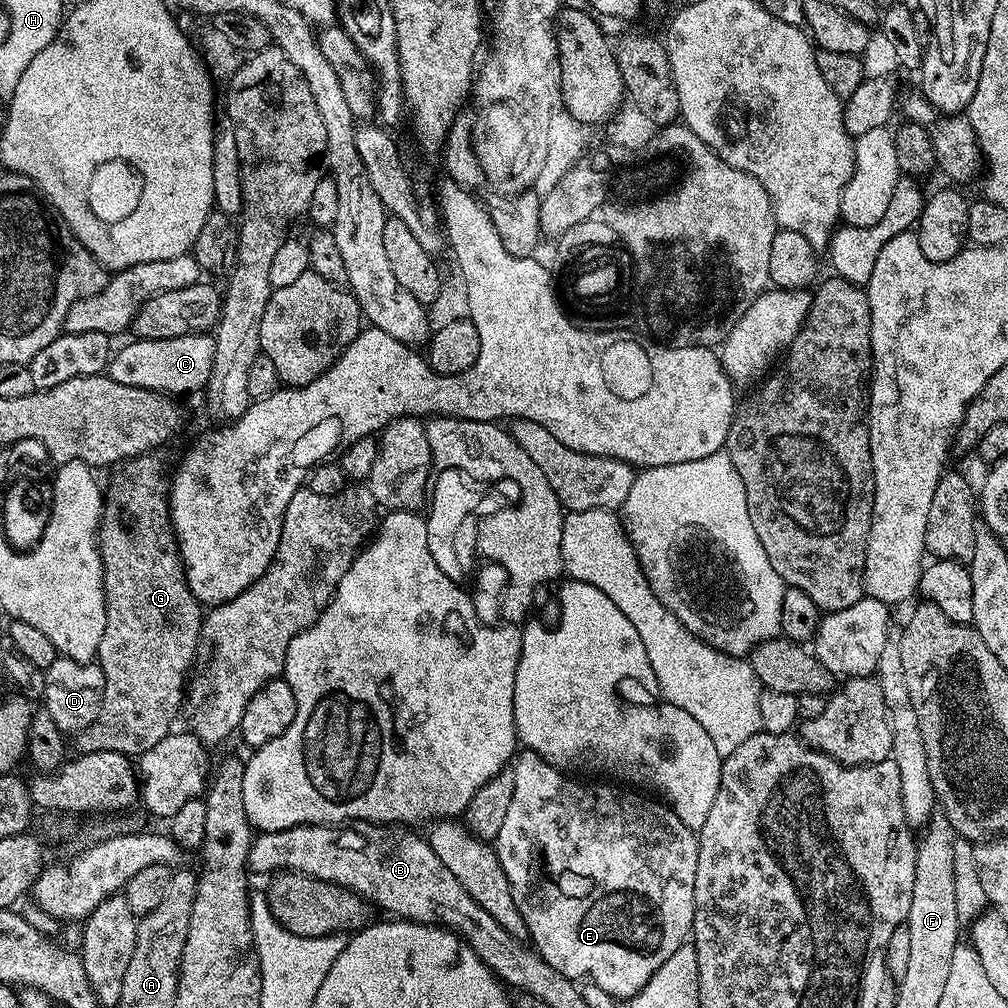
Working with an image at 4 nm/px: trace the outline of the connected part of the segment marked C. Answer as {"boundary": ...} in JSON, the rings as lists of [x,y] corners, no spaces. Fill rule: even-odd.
{"boundary":[[[201,334],[198,336],[183,336],[169,340],[137,340],[125,348],[117,347],[111,360],[108,361],[107,375],[114,378],[114,382],[122,382],[126,386],[138,386],[154,392],[177,394],[176,392],[196,392],[205,387],[210,378],[210,370],[214,366],[214,342],[212,336]]]}

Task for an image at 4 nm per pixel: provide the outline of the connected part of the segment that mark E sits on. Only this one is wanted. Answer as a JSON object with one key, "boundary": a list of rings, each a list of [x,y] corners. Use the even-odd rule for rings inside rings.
{"boundary":[[[521,751],[515,757],[510,770],[514,774],[514,795],[510,797],[510,807],[505,820],[502,821],[502,830],[498,830],[494,847],[498,854],[498,862],[502,862],[502,870],[506,870],[506,878],[512,887],[514,906],[518,906],[518,914],[522,914],[528,927],[531,943],[542,959],[550,962],[554,970],[558,970],[558,974],[569,976],[577,982],[587,978],[591,983],[602,986],[602,990],[616,997],[617,1001],[631,1001],[632,997],[646,986],[659,967],[689,939],[694,918],[694,874],[698,874],[700,841],[697,833],[688,828],[686,822],[682,822],[682,818],[678,818],[678,814],[674,814],[674,810],[659,799],[647,800],[644,797],[647,795],[612,782],[579,784],[568,777],[571,775],[555,768],[536,752]]]}

